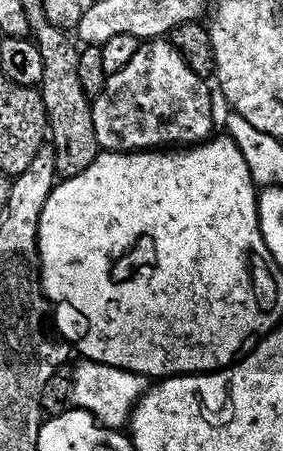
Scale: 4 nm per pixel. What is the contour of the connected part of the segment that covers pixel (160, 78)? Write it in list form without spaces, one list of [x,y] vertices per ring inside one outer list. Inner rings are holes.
[[[146,40],[139,45],[136,56],[132,56],[132,60],[128,60],[128,64],[124,64],[124,68],[120,68],[120,72],[112,72],[106,76],[104,84],[104,92],[100,92],[100,96],[93,98],[90,104],[92,112],[92,128],[96,128],[96,140],[99,147],[103,151],[115,150],[121,154],[129,154],[136,150],[156,150],[159,148],[189,148],[197,143],[205,142],[207,138],[215,133],[214,130],[214,102],[210,99],[210,90],[207,83],[192,72],[192,68],[185,63],[184,56],[176,50],[169,40]]]

